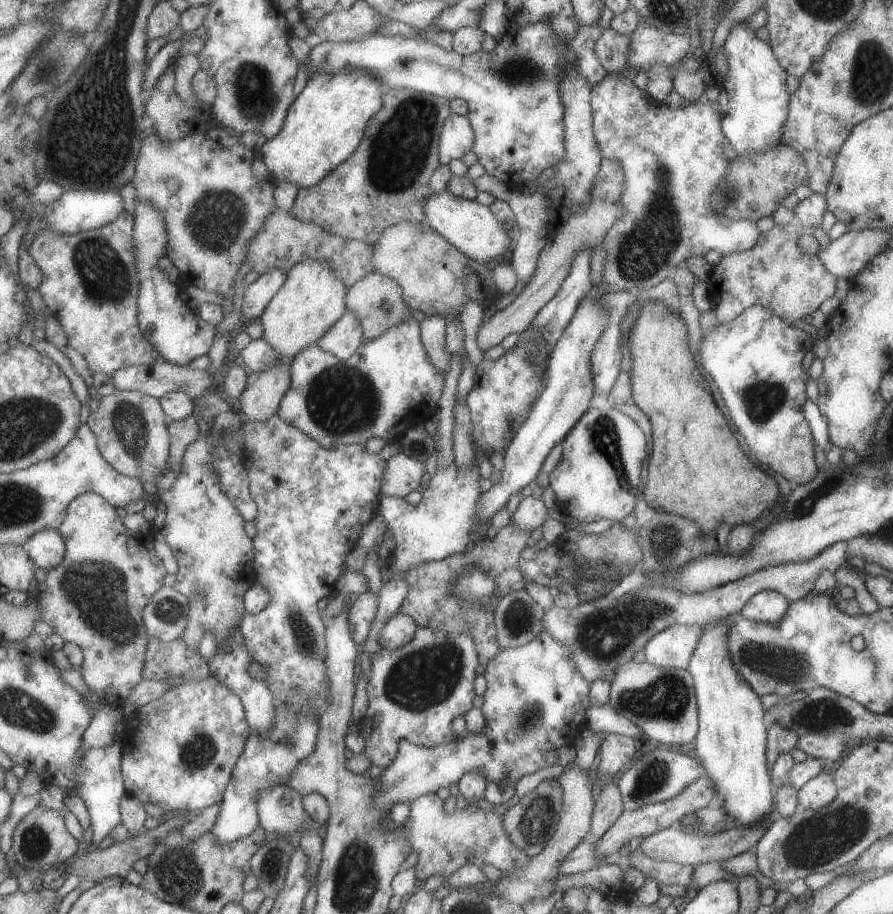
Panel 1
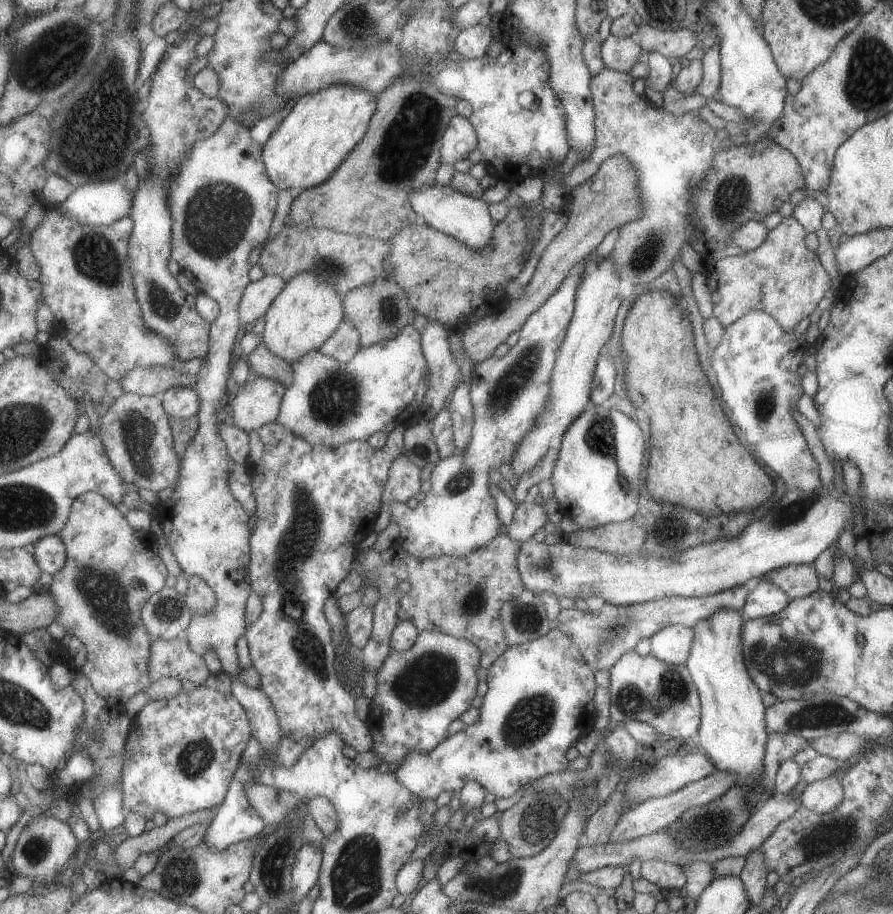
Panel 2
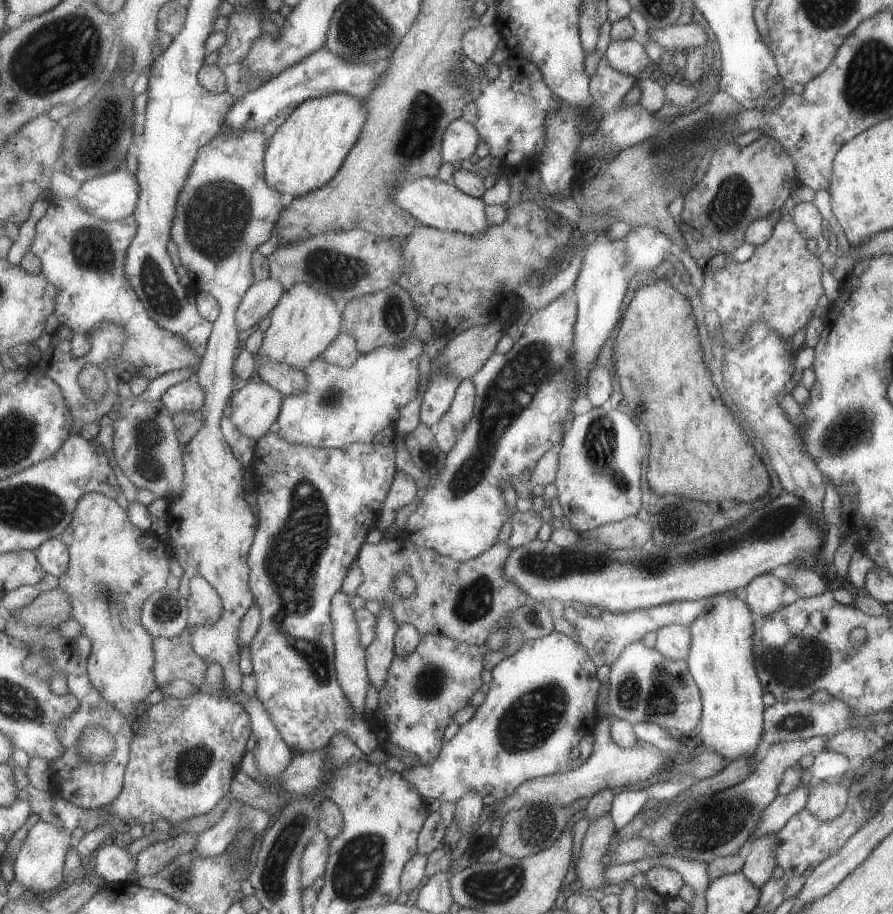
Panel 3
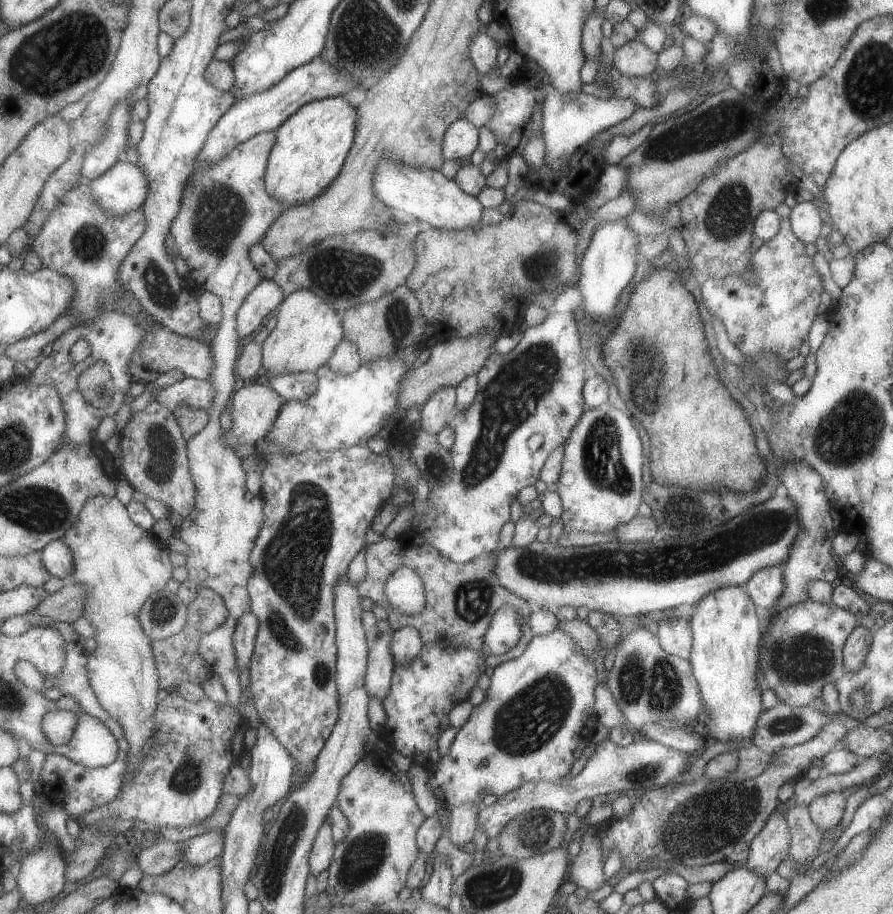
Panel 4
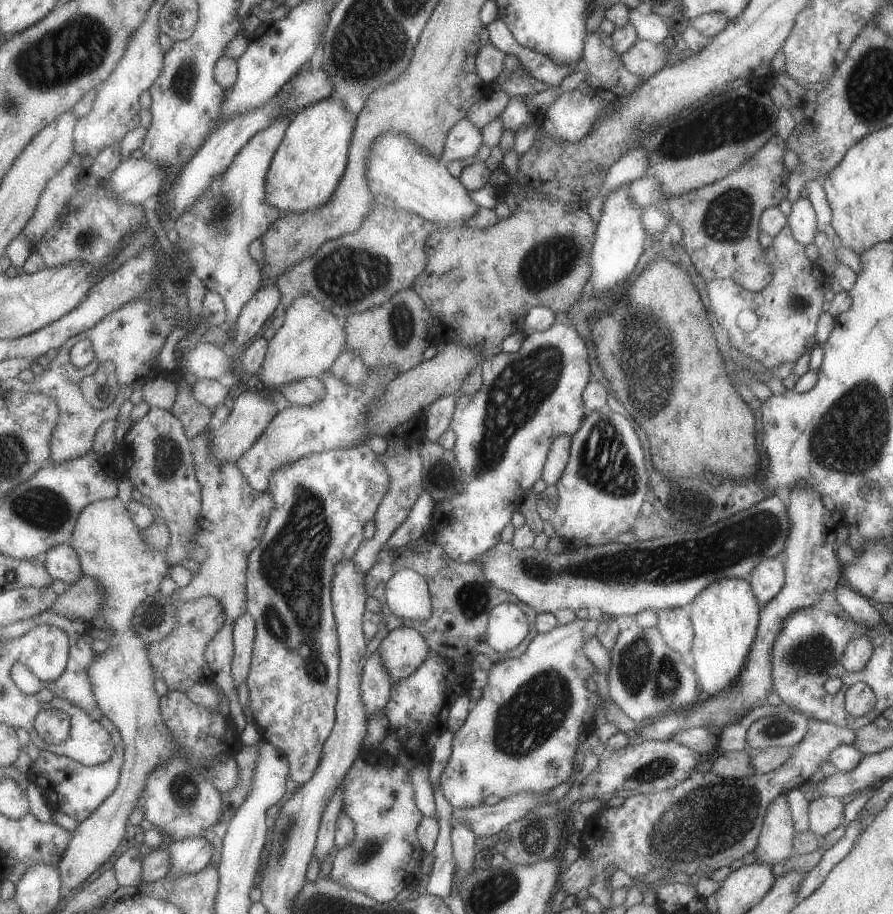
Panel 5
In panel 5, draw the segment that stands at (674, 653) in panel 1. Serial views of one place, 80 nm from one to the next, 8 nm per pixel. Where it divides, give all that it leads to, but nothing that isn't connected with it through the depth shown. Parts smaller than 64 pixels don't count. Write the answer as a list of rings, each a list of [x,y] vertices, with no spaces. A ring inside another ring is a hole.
[[[682,607],[656,611],[656,627],[671,650],[680,655],[689,652],[692,645],[692,622]]]

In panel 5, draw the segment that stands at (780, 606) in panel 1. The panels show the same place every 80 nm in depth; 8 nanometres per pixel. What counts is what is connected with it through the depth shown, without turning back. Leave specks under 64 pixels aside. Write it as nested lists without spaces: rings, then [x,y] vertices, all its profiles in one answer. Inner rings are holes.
[[[779,558],[761,559],[748,574],[747,579],[751,585],[757,602],[762,606],[774,598],[784,584],[784,569]]]

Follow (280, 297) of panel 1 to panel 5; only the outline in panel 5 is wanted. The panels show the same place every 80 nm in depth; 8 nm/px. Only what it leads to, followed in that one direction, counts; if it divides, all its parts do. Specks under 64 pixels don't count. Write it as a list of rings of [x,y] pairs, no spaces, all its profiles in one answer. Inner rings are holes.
[[[314,296],[297,297],[297,300],[285,309],[284,324],[270,340],[264,365],[259,372],[259,382],[272,392],[281,392],[287,383],[307,377],[319,379],[321,375],[332,370],[338,356],[346,349],[347,343],[348,332],[343,321]]]

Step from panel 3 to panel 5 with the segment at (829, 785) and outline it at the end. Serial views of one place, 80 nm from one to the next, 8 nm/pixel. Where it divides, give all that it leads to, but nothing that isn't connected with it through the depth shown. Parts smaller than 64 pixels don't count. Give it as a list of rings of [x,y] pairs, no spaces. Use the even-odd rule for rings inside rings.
[[[825,796],[808,802],[809,831],[822,837],[842,824],[845,801]]]

